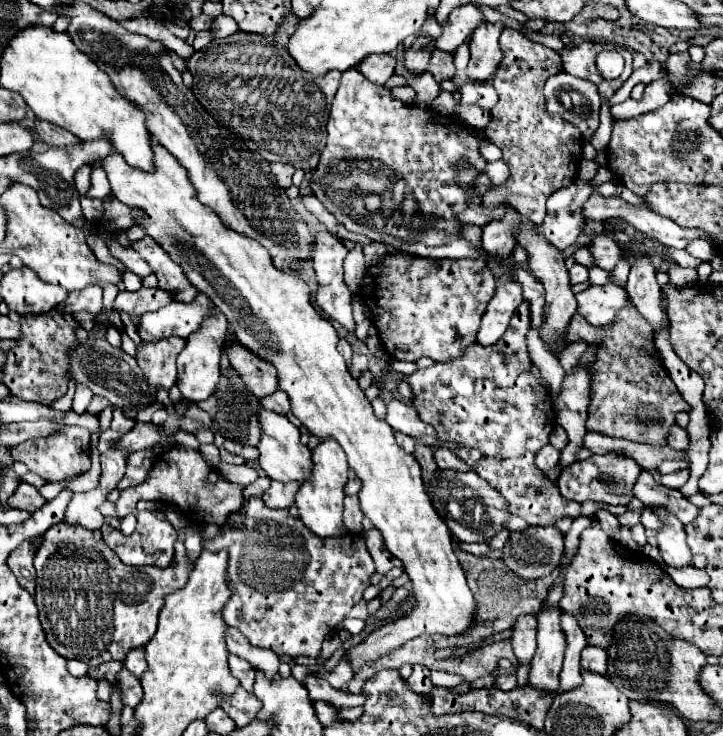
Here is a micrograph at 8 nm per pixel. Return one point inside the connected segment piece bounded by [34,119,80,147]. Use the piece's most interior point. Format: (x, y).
(52, 135)

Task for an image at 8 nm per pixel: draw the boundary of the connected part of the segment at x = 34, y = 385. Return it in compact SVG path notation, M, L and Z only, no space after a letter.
M54 309L52 313L22 317L20 323L22 333L16 339L16 347L6 355L2 381L18 399L52 405L68 389L68 349L78 345L76 329L80 325L72 319L70 313L58 309Z

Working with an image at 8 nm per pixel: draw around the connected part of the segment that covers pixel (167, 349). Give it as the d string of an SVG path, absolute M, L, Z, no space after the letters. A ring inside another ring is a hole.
M168 337L156 343L140 343L136 347L136 361L146 375L152 397L156 397L156 391L160 387L170 389L176 383L176 357L184 345L186 339Z

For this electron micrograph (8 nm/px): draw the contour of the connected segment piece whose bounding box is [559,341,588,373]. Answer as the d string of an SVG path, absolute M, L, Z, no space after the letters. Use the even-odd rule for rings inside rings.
M584 341L572 343L564 349L559 357L559 361L566 373L570 373L578 364L579 358L587 349L587 344Z

